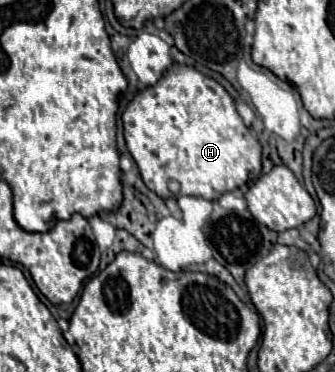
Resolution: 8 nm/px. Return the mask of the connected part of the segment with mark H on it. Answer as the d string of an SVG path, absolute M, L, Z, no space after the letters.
M173 64L155 86L147 86L127 104L123 110L123 128L127 148L137 162L143 182L159 196L169 196L167 180L173 178L181 184L181 194L201 196L207 200L217 200L223 192L233 192L235 188L261 176L261 144L253 138L251 130L243 124L235 110L235 100L229 92L213 78L201 74L193 66Z

